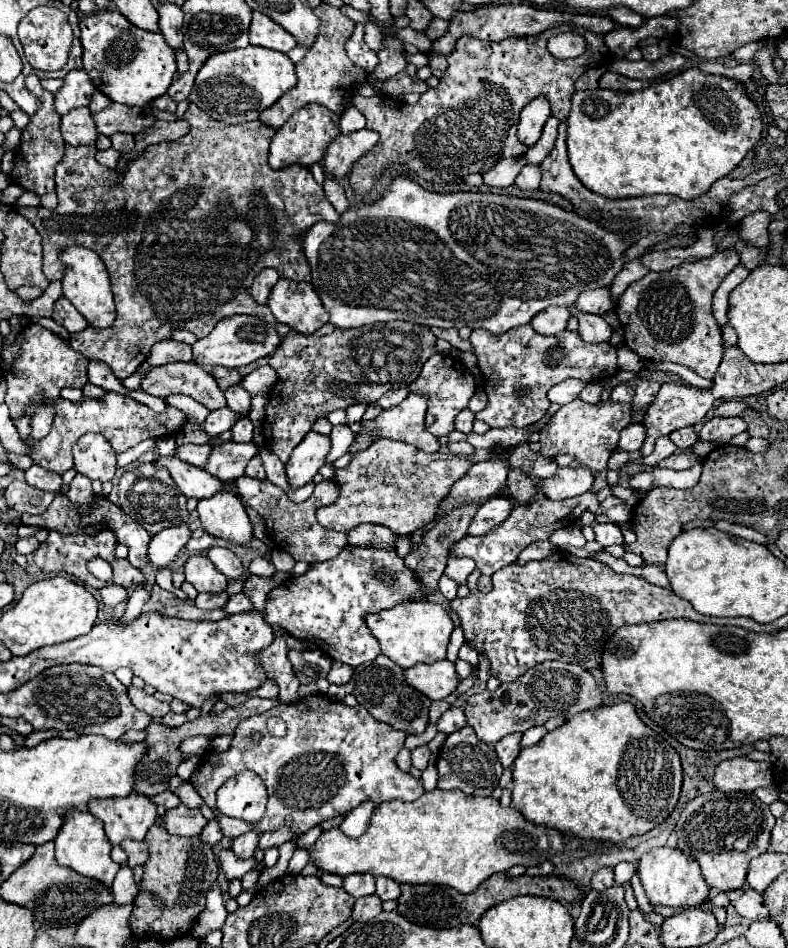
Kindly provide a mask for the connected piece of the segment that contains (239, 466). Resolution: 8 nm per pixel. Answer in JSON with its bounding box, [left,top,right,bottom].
[208,441,258,481]

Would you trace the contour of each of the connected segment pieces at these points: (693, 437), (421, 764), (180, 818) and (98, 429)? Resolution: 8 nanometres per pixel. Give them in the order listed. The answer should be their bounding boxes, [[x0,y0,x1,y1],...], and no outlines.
[[670,427,698,451],[412,745,430,771],[164,803,208,837],[14,393,186,473]]

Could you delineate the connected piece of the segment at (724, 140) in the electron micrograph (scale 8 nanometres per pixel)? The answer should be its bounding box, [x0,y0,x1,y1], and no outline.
[566,67,760,199]

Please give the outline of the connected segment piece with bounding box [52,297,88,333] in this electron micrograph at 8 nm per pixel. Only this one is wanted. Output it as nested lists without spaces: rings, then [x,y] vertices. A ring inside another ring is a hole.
[[[60,297],[60,299],[54,303],[54,315],[52,315],[52,319],[54,319],[58,325],[62,325],[66,331],[70,331],[70,333],[76,333],[76,331],[88,327],[88,321],[86,321],[86,319],[74,309],[74,305],[72,305],[68,299],[64,299],[64,297]]]

